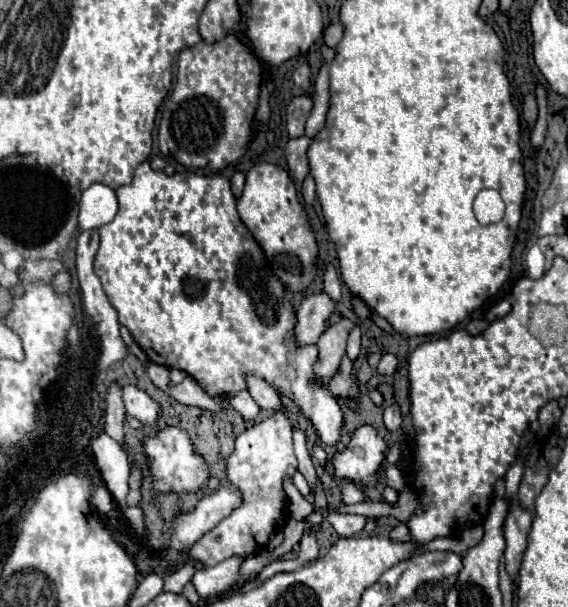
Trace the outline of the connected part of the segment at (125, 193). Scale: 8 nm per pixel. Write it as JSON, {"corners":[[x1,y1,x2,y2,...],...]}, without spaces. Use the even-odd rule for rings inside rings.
{"corners":[[142,162,136,168,132,184,116,190,116,200,118,212,114,220,98,228,100,248,94,256,94,272,112,306,118,310,120,324,130,330,150,362,186,372,206,394,222,402,246,388,246,376,264,378,276,392,288,396,298,406,300,414,314,426,322,444,336,446,344,414,338,400,314,376,318,348,296,344,296,310,292,296,270,270,252,232,242,224,230,180,220,174,200,176,190,170,166,176,164,172,152,170,148,162],[242,282,248,282,248,290],[252,298,262,298,262,320,256,314]]}

